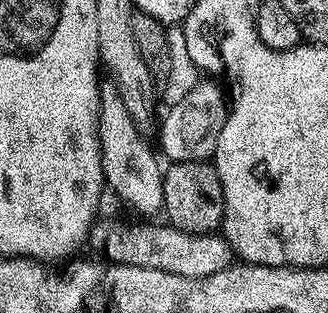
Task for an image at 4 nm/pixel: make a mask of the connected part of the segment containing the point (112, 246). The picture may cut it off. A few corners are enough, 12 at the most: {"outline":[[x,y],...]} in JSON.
{"outline":[[170,223],[94,226],[111,263],[187,278],[233,263],[226,237]]}

